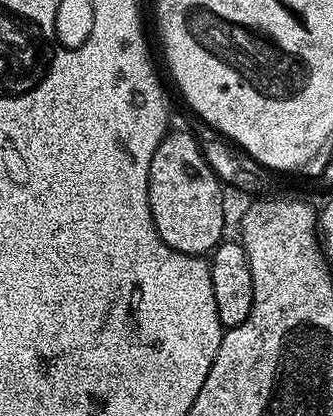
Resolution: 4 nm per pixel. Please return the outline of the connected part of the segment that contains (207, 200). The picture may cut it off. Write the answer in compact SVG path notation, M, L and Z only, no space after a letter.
M175 131L164 135L147 170L149 209L157 233L165 245L186 255L206 256L224 242L224 184L206 163L199 141L191 131Z

